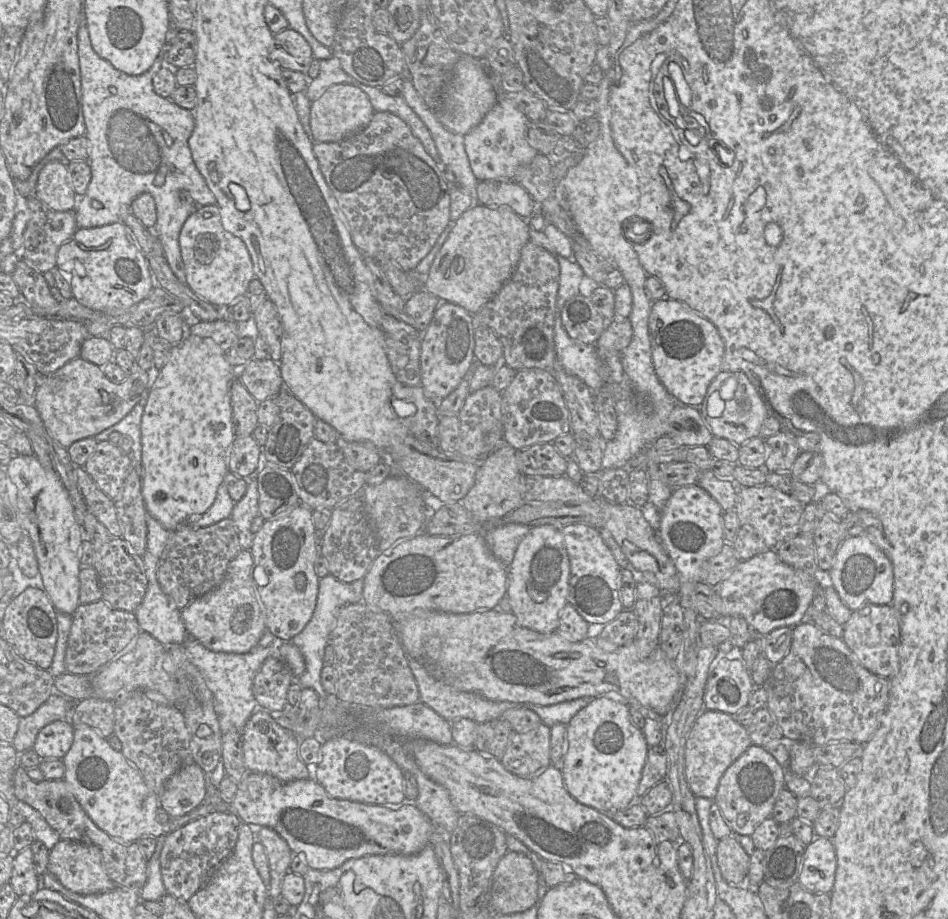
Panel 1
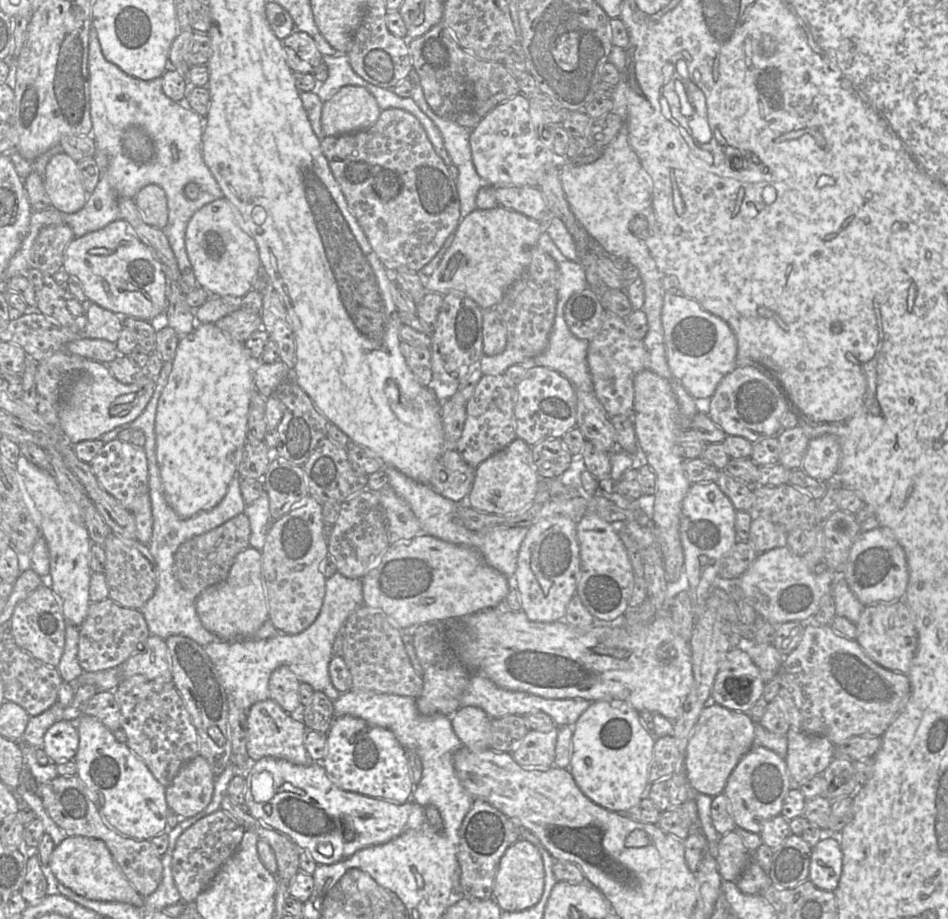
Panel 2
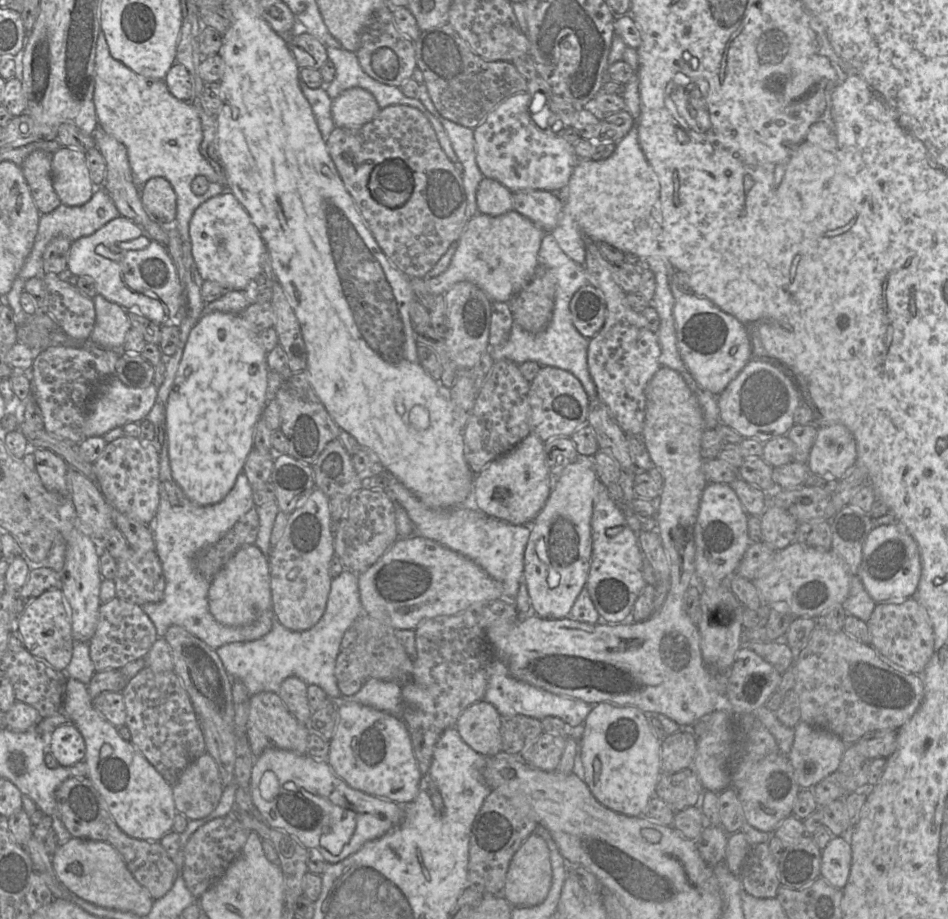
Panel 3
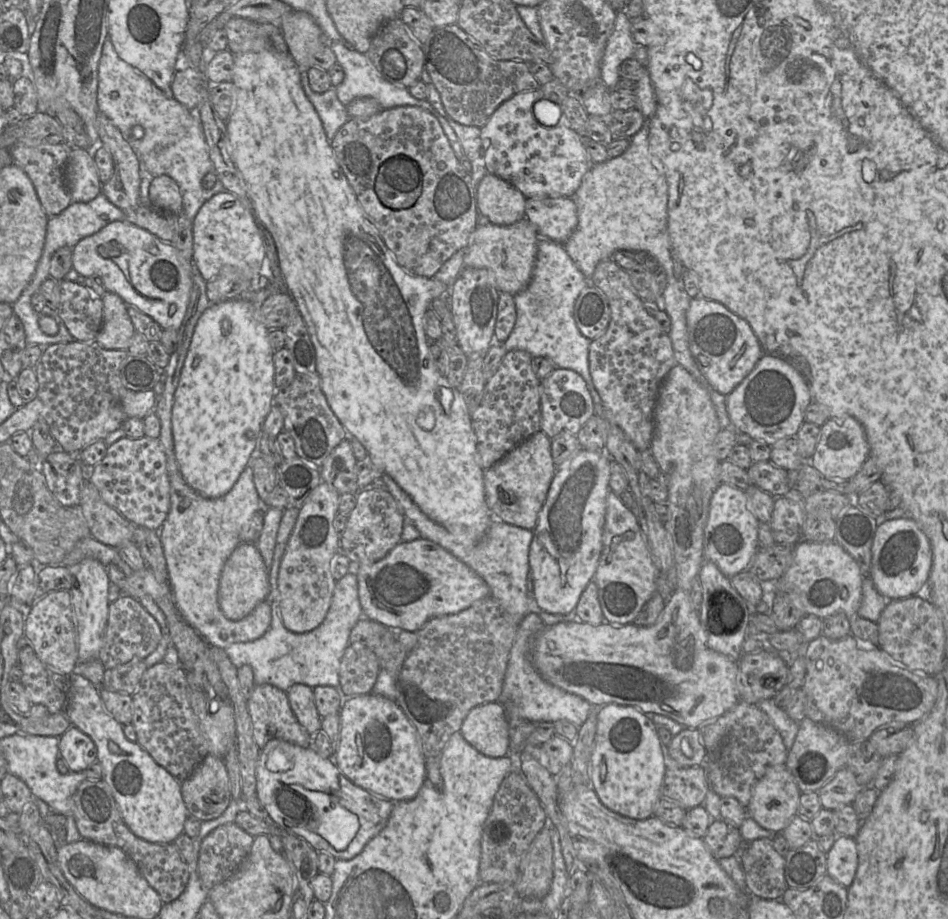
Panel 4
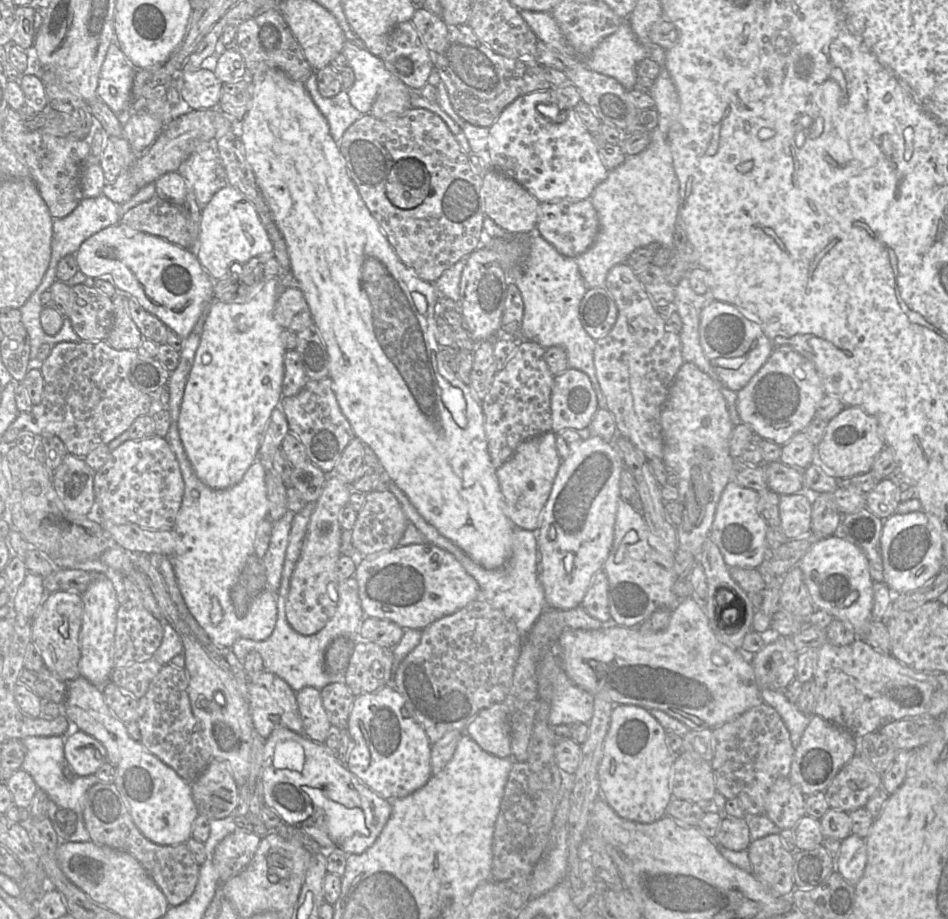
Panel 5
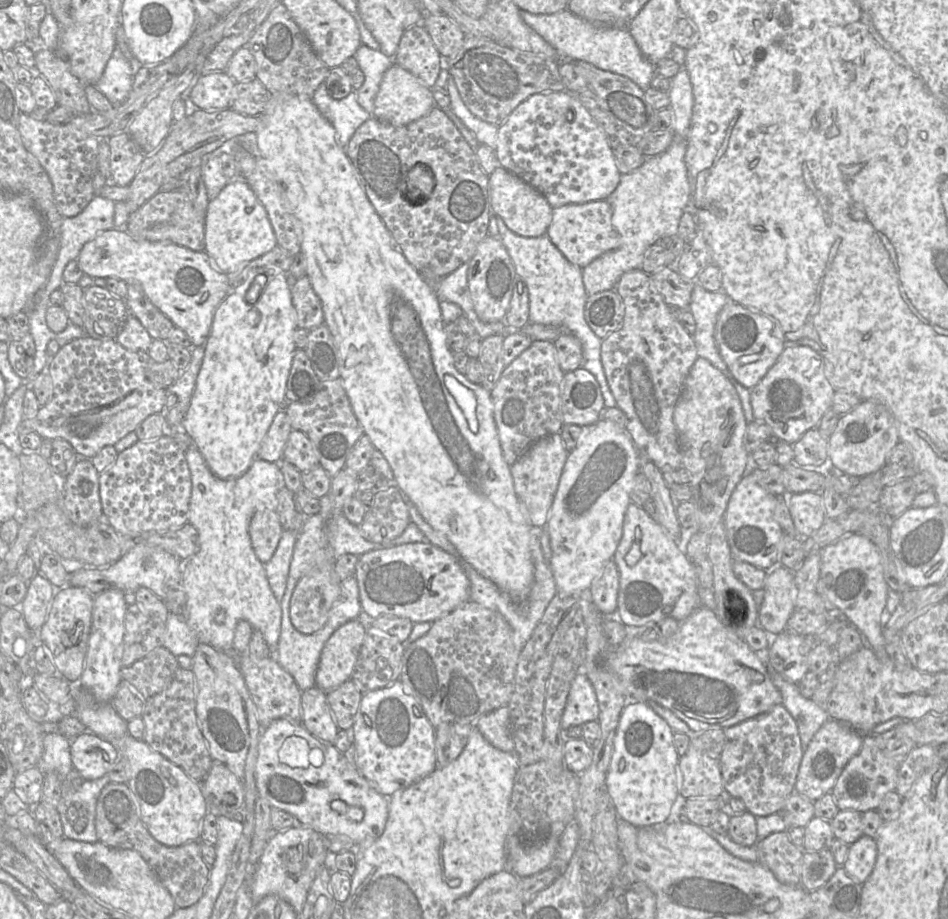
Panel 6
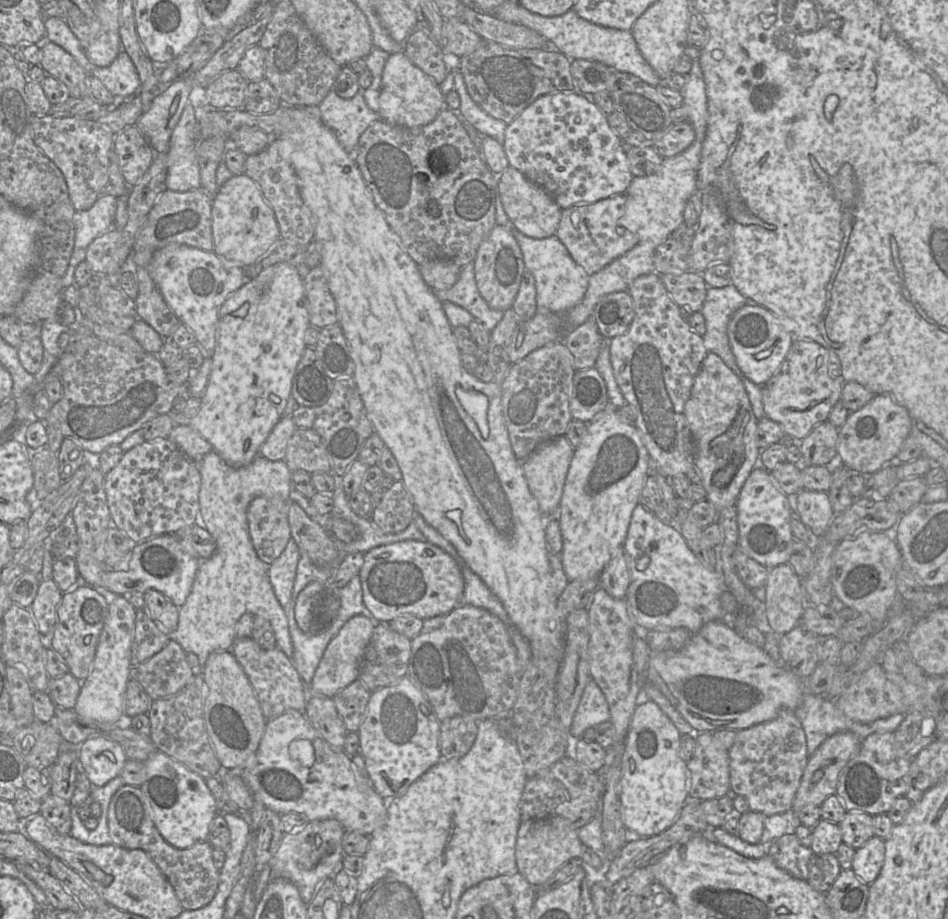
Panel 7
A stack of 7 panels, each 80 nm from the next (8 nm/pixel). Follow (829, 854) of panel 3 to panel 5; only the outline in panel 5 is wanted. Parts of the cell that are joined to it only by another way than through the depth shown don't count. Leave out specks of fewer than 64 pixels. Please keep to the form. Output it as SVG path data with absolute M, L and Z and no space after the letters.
M850 835L841 840L840 850L835 858L835 870L855 886L861 879L867 862L867 847L865 839Z

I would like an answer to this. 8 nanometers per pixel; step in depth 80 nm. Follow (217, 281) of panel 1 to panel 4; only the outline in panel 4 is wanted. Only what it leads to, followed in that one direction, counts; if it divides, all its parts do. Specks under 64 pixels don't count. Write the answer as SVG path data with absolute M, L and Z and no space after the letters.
M228 190L213 195L195 215L192 235L193 266L198 269L204 280L215 278L226 265L251 268L255 275L260 275L264 246L250 202L245 204Z

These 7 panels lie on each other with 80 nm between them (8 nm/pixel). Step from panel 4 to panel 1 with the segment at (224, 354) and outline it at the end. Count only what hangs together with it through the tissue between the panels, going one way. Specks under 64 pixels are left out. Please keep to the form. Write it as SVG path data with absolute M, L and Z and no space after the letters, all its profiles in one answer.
M190 335L173 346L168 363L149 389L140 427L142 495L147 512L168 530L188 524L189 518L201 517L212 506L229 471L229 448L236 437L232 424L230 385L238 378L238 373L227 362L224 353L210 339Z

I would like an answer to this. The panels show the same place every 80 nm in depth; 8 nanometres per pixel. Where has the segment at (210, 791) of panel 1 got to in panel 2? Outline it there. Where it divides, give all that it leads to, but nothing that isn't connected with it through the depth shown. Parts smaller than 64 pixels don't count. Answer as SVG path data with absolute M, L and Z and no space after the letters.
M226 795L222 799L220 810L228 813L246 830L256 833L259 840L264 840L271 846L277 860L278 876L289 887L292 878L300 871L301 849L288 836L254 818L244 806L236 804Z

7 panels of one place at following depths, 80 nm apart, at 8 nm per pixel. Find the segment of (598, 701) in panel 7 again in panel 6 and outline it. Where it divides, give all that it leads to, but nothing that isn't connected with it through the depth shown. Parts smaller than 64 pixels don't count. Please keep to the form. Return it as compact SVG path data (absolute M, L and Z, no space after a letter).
M578 674L571 683L561 718L561 727L582 726L597 721L599 706L595 689L585 674Z

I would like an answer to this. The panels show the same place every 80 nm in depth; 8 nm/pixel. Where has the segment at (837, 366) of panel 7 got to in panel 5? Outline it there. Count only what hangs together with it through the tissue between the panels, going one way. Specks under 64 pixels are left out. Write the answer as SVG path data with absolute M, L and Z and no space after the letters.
M780 346L772 351L766 362L750 381L737 391L736 408L743 424L747 424L762 439L781 446L795 434L803 431L815 418L817 405L825 395L826 391L822 379L814 363L793 348Z

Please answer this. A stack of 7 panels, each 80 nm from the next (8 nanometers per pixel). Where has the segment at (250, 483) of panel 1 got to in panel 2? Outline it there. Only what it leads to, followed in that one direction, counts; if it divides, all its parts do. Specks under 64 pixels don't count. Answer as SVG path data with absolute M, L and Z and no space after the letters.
M263 490L258 499L246 505L244 512L249 519L251 535L249 544L251 547L261 551L264 547L266 534L272 522L269 510L269 498Z

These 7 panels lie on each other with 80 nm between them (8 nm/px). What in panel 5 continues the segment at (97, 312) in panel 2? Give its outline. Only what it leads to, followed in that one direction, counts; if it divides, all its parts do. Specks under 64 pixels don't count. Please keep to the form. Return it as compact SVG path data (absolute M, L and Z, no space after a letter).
M117 291L111 298L113 326L105 342L116 350L136 350L143 336L130 316L127 293Z

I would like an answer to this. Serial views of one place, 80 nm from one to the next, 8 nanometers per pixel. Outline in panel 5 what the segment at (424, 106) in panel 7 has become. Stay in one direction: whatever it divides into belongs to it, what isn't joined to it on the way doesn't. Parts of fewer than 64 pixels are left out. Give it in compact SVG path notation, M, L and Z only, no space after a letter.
M392 78L384 84L374 100L370 114L376 118L397 116L411 106L411 96L416 90L410 89L398 78Z

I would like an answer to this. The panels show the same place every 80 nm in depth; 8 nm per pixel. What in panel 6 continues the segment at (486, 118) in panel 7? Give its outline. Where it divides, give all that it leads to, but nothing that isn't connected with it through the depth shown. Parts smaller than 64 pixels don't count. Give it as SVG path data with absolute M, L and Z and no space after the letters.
M449 76L445 89L449 94L451 111L474 134L479 144L495 149L498 126L480 120L467 109L460 98L453 77Z

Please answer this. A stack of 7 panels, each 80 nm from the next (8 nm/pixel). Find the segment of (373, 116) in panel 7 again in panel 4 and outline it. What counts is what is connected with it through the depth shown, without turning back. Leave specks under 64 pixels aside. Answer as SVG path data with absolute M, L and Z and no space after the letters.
M307 71L301 72L300 79L305 95L316 110L327 139L331 141L339 128L350 119L346 106L338 100L336 87L319 94L311 89Z

